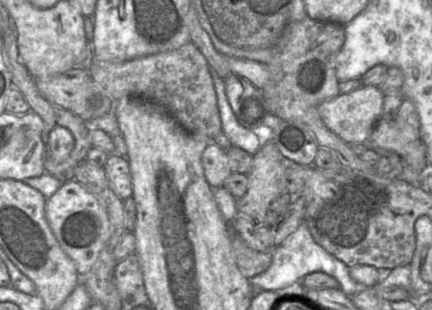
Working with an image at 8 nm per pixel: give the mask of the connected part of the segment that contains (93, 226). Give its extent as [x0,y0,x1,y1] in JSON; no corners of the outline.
[45,180,111,276]

